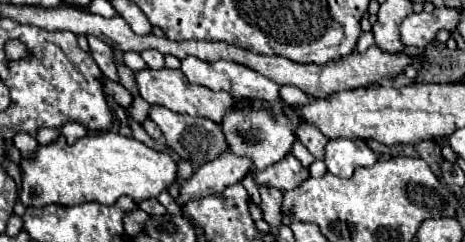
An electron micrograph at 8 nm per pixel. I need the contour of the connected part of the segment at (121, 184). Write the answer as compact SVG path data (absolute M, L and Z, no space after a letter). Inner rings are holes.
M95 132L79 138L75 144L67 144L65 136L51 144L39 144L35 148L35 158L21 158L21 176L23 184L19 190L19 200L23 206L41 208L49 204L75 206L83 202L99 202L105 206L115 204L121 196L131 196L135 202L145 198L155 198L161 190L165 190L177 176L177 160L169 154L161 154L133 138L125 138L115 132Z

